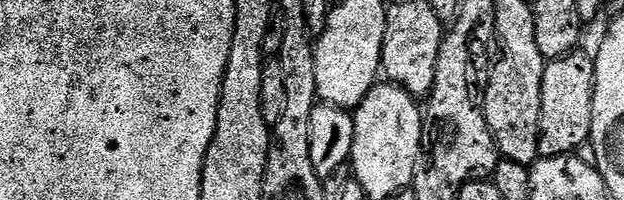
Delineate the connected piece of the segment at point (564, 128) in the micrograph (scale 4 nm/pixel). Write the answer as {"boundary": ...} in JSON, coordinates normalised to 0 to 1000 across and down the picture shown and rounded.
{"boundary":[[[936,250],[897,280],[872,325],[865,555],[865,780],[915,780],[949,695],[955,310]]]}

